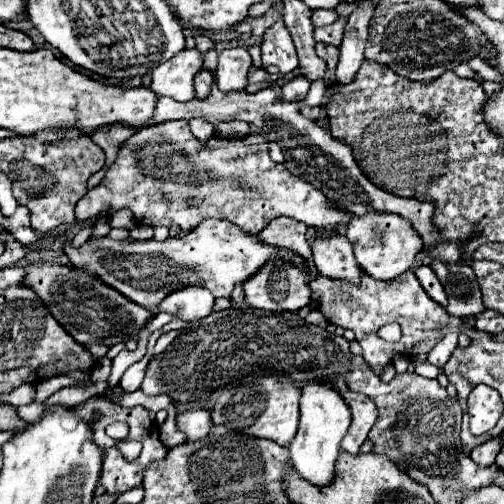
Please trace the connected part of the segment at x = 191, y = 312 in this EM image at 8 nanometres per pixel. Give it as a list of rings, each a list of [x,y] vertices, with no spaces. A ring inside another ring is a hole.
[[[183,288],[169,294],[161,304],[159,312],[167,312],[187,324],[201,320],[213,312],[213,294],[207,288]]]

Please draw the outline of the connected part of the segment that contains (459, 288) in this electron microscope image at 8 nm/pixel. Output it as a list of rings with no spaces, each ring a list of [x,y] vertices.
[[[431,258],[431,268],[447,292],[447,298],[449,298],[447,312],[451,316],[469,318],[485,310],[475,272],[469,264],[465,264],[463,260],[455,264],[447,264],[447,262],[443,264],[441,260]]]

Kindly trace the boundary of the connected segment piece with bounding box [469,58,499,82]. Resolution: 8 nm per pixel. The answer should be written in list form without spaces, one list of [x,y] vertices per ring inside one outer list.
[[[473,58],[473,60],[469,60],[469,66],[471,66],[483,80],[491,80],[491,82],[493,82],[493,80],[499,80],[499,76],[495,76],[495,72],[491,72],[491,66],[489,66],[485,60],[479,60],[479,58],[475,60],[475,58]]]

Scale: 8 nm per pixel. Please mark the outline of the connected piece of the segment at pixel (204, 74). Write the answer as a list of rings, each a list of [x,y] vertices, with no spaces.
[[[199,70],[197,74],[195,74],[193,83],[196,97],[199,99],[204,99],[208,96],[211,86],[213,86],[213,74],[209,72],[209,70]]]

